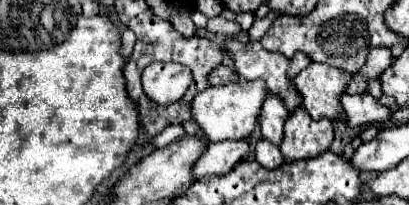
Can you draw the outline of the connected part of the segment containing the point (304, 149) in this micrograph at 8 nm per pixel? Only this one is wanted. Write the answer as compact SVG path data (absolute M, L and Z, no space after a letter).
M297 107L285 121L285 139L281 143L281 153L287 161L311 159L327 151L333 141L331 119L309 119L305 107Z

